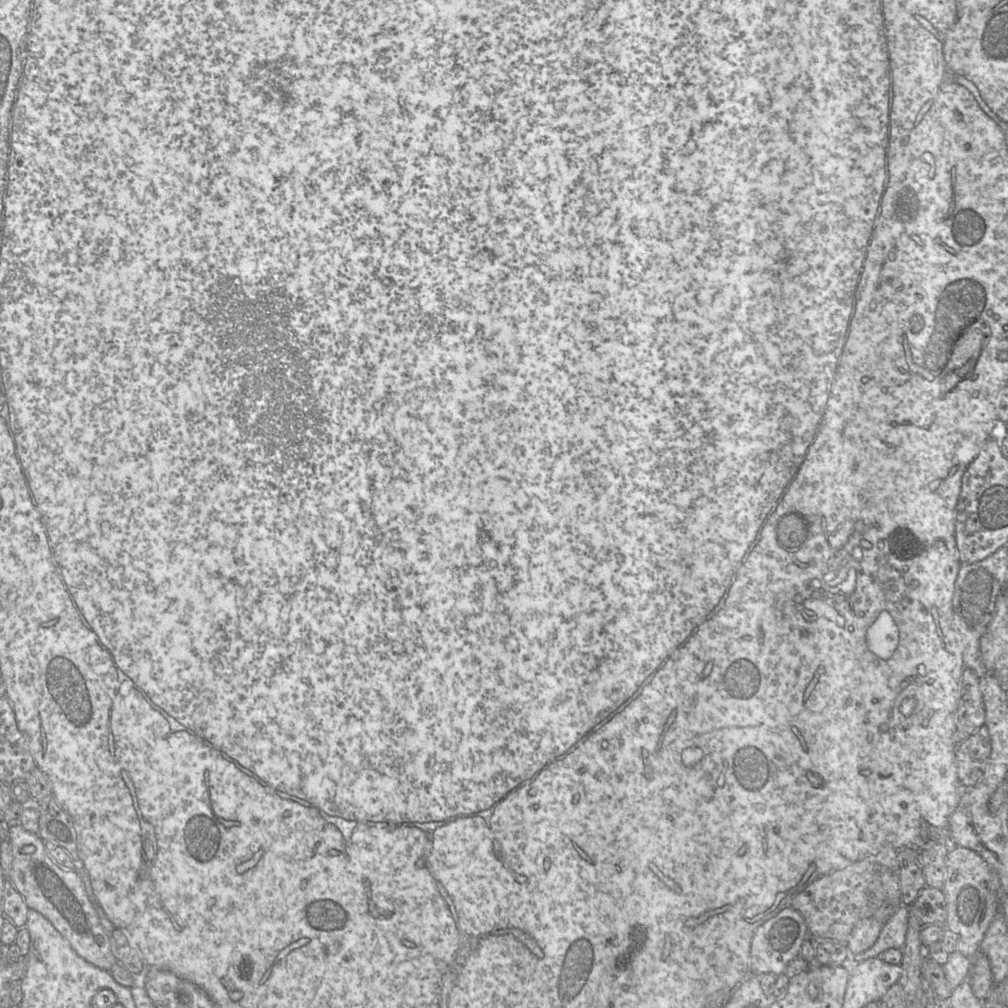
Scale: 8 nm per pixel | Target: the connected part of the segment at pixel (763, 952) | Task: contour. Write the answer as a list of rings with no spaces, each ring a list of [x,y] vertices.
[[[789,903],[789,906],[781,909],[755,930],[750,948],[750,971],[754,975],[785,973],[788,963],[799,956],[802,942],[808,931],[803,915]]]

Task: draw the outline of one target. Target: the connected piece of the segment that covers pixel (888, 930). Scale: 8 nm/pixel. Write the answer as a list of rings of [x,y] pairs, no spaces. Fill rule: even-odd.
[[[901,905],[884,924],[875,944],[865,952],[852,955],[853,962],[879,957],[888,949],[903,949],[908,930],[909,905]]]

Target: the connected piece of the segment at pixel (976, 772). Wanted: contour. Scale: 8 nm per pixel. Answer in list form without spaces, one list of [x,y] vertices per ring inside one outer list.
[[[986,725],[955,747],[957,776],[962,786],[974,786],[982,778],[991,754],[991,740]]]

